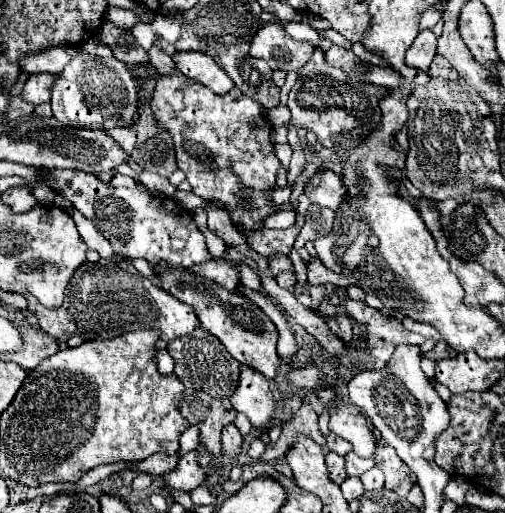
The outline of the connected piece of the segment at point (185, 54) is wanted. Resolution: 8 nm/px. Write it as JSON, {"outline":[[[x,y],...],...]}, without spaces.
{"outline":[[[176,51],[172,59],[184,75],[188,75],[192,81],[210,87],[214,93],[224,95],[234,87],[232,79],[228,79],[228,75],[216,65],[210,55],[204,55],[200,51]]]}

